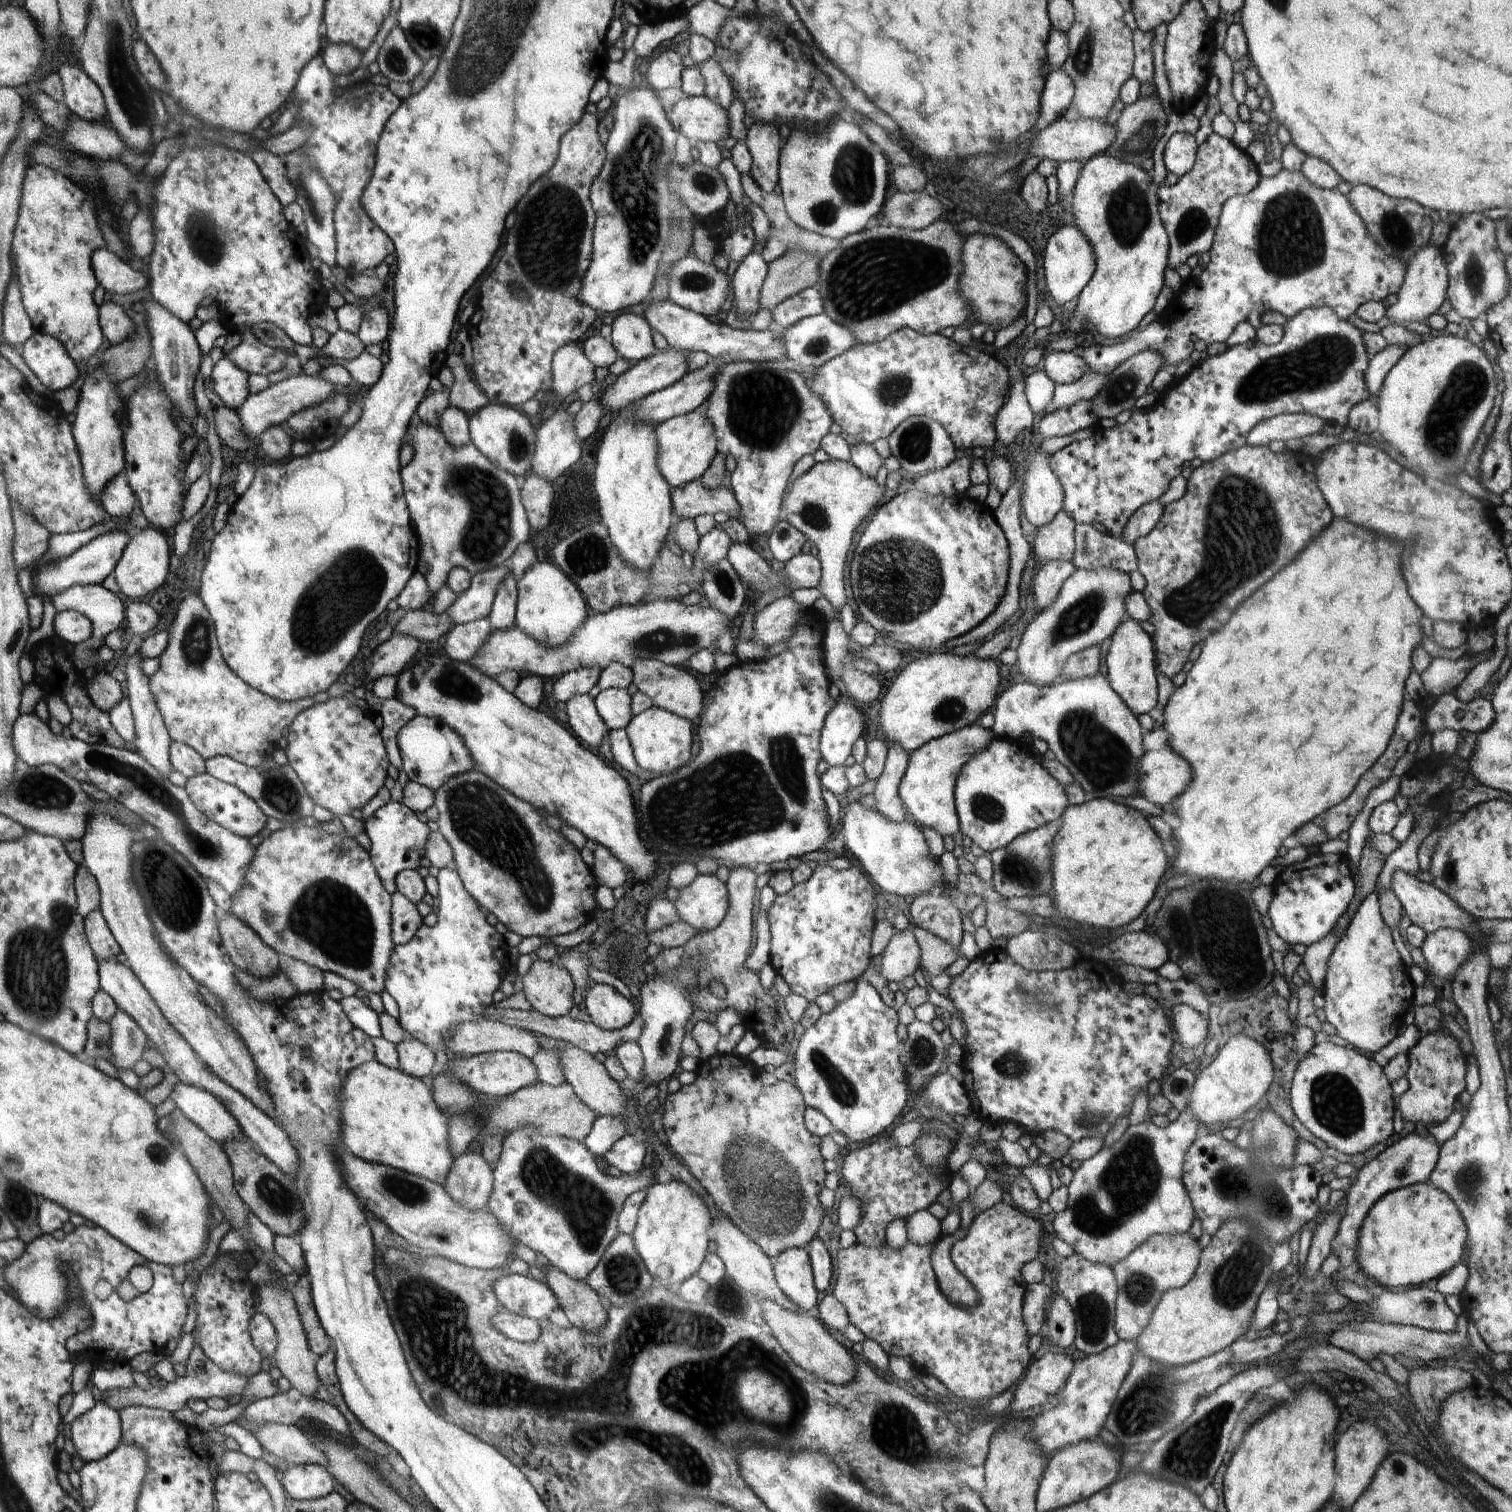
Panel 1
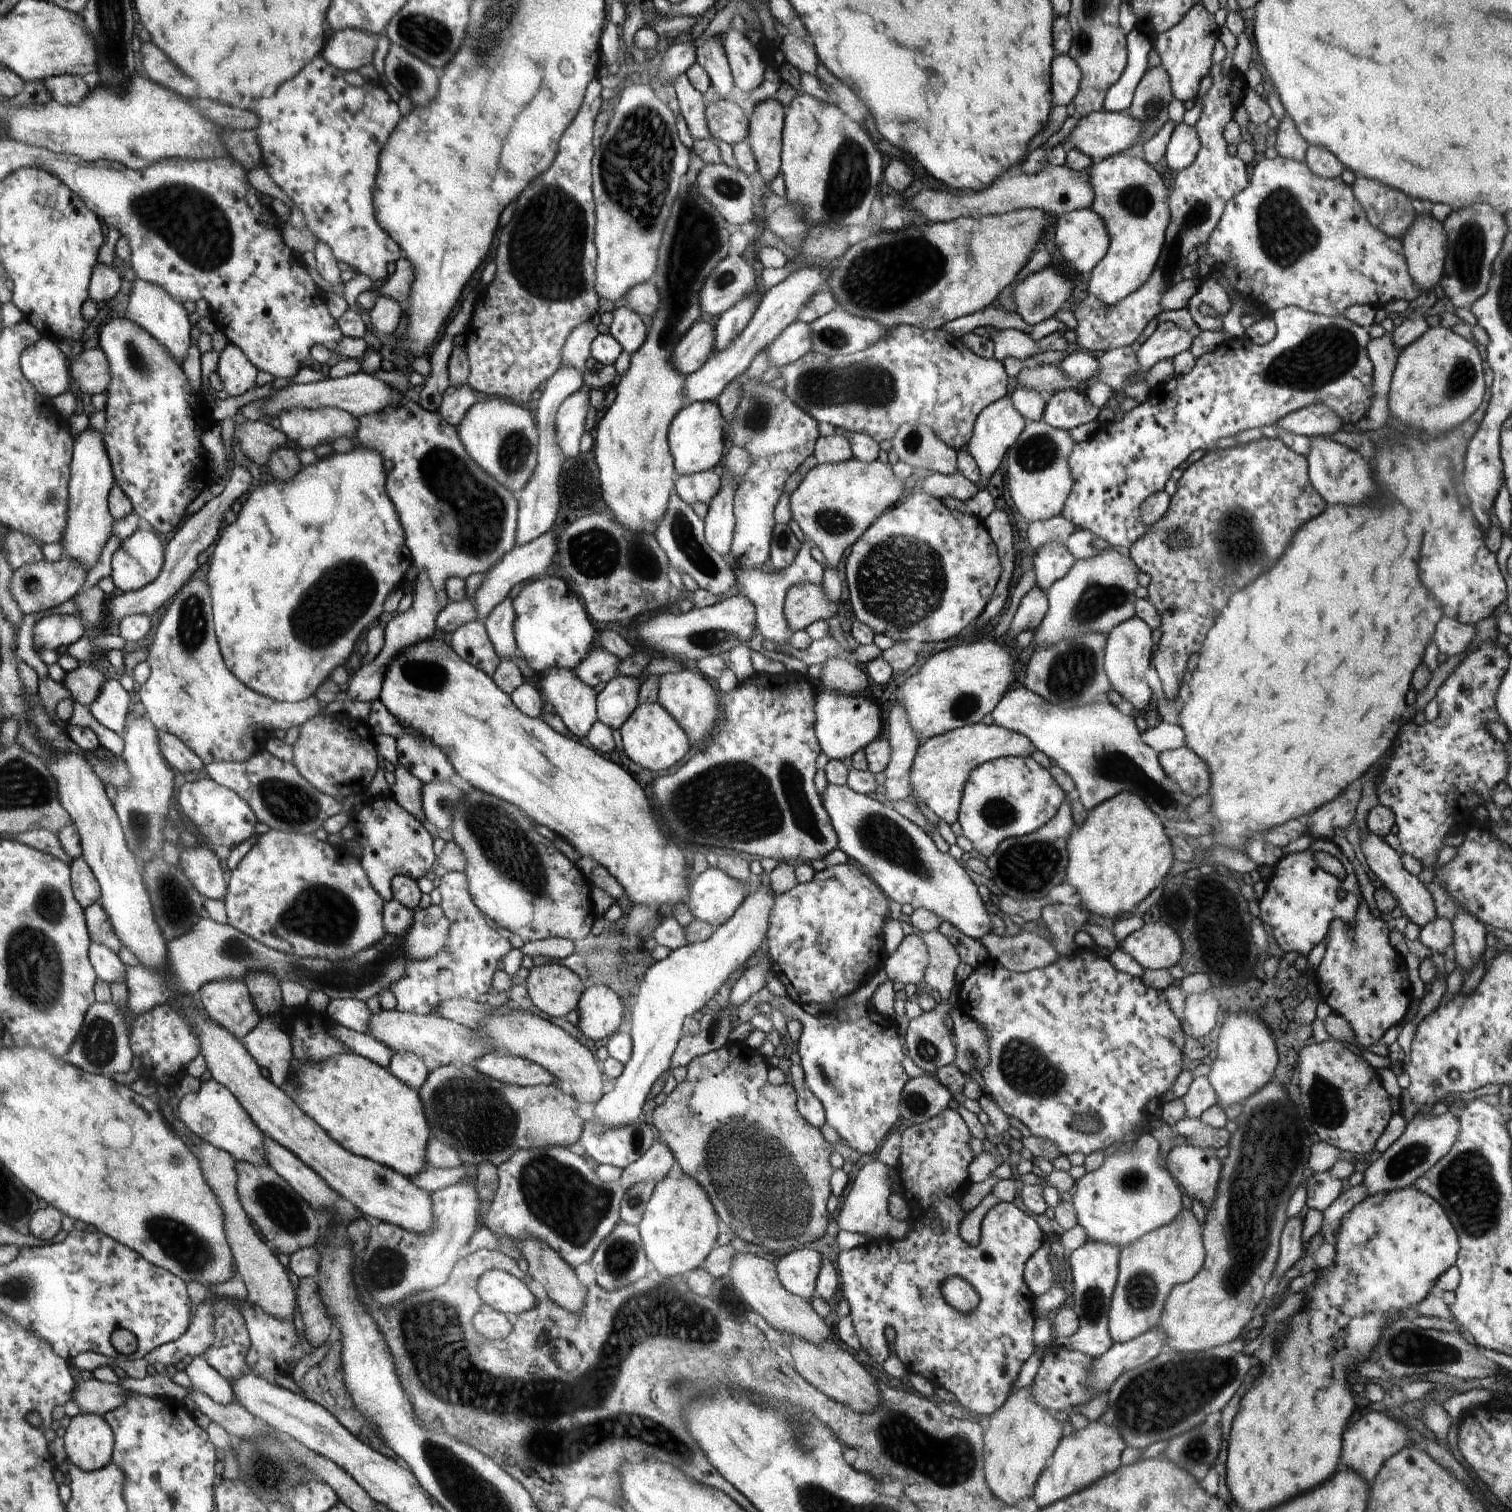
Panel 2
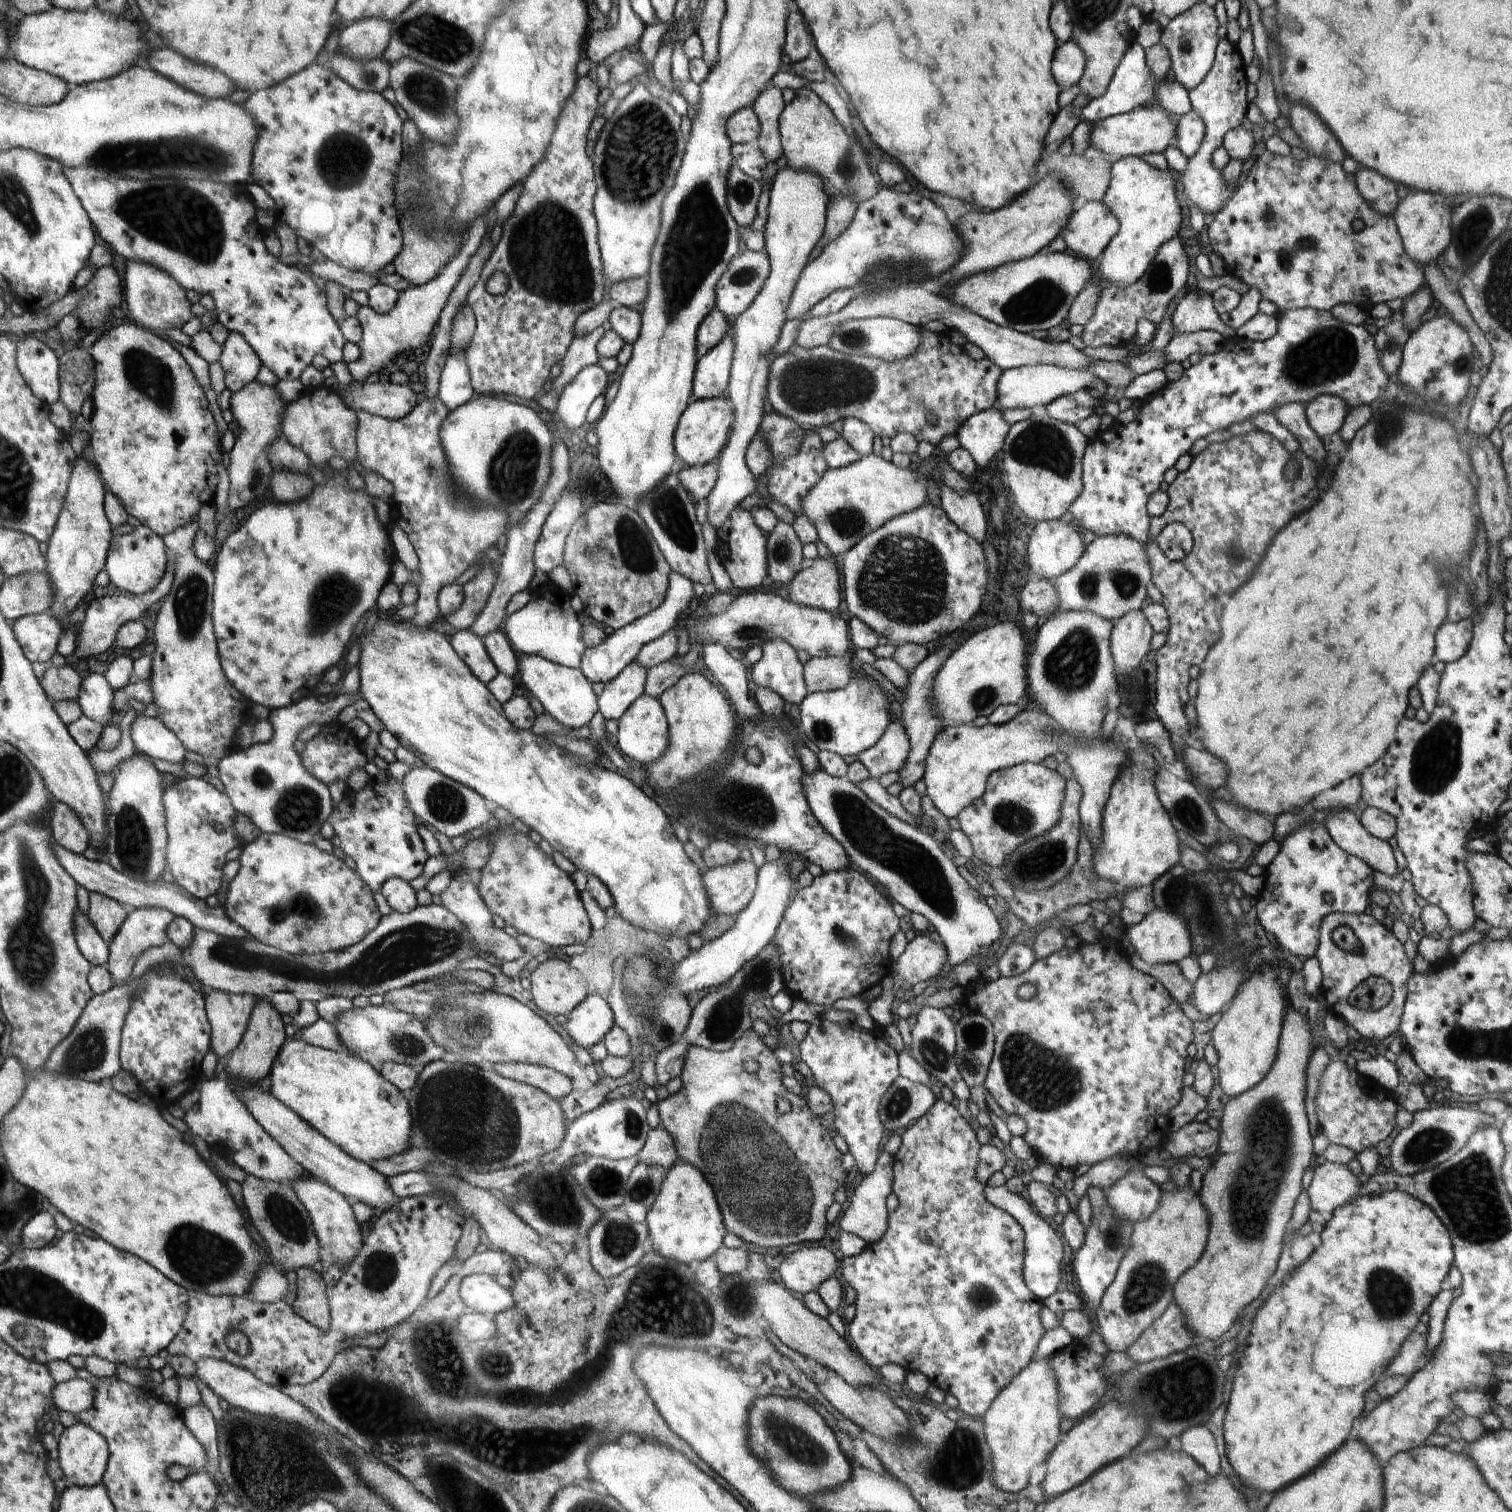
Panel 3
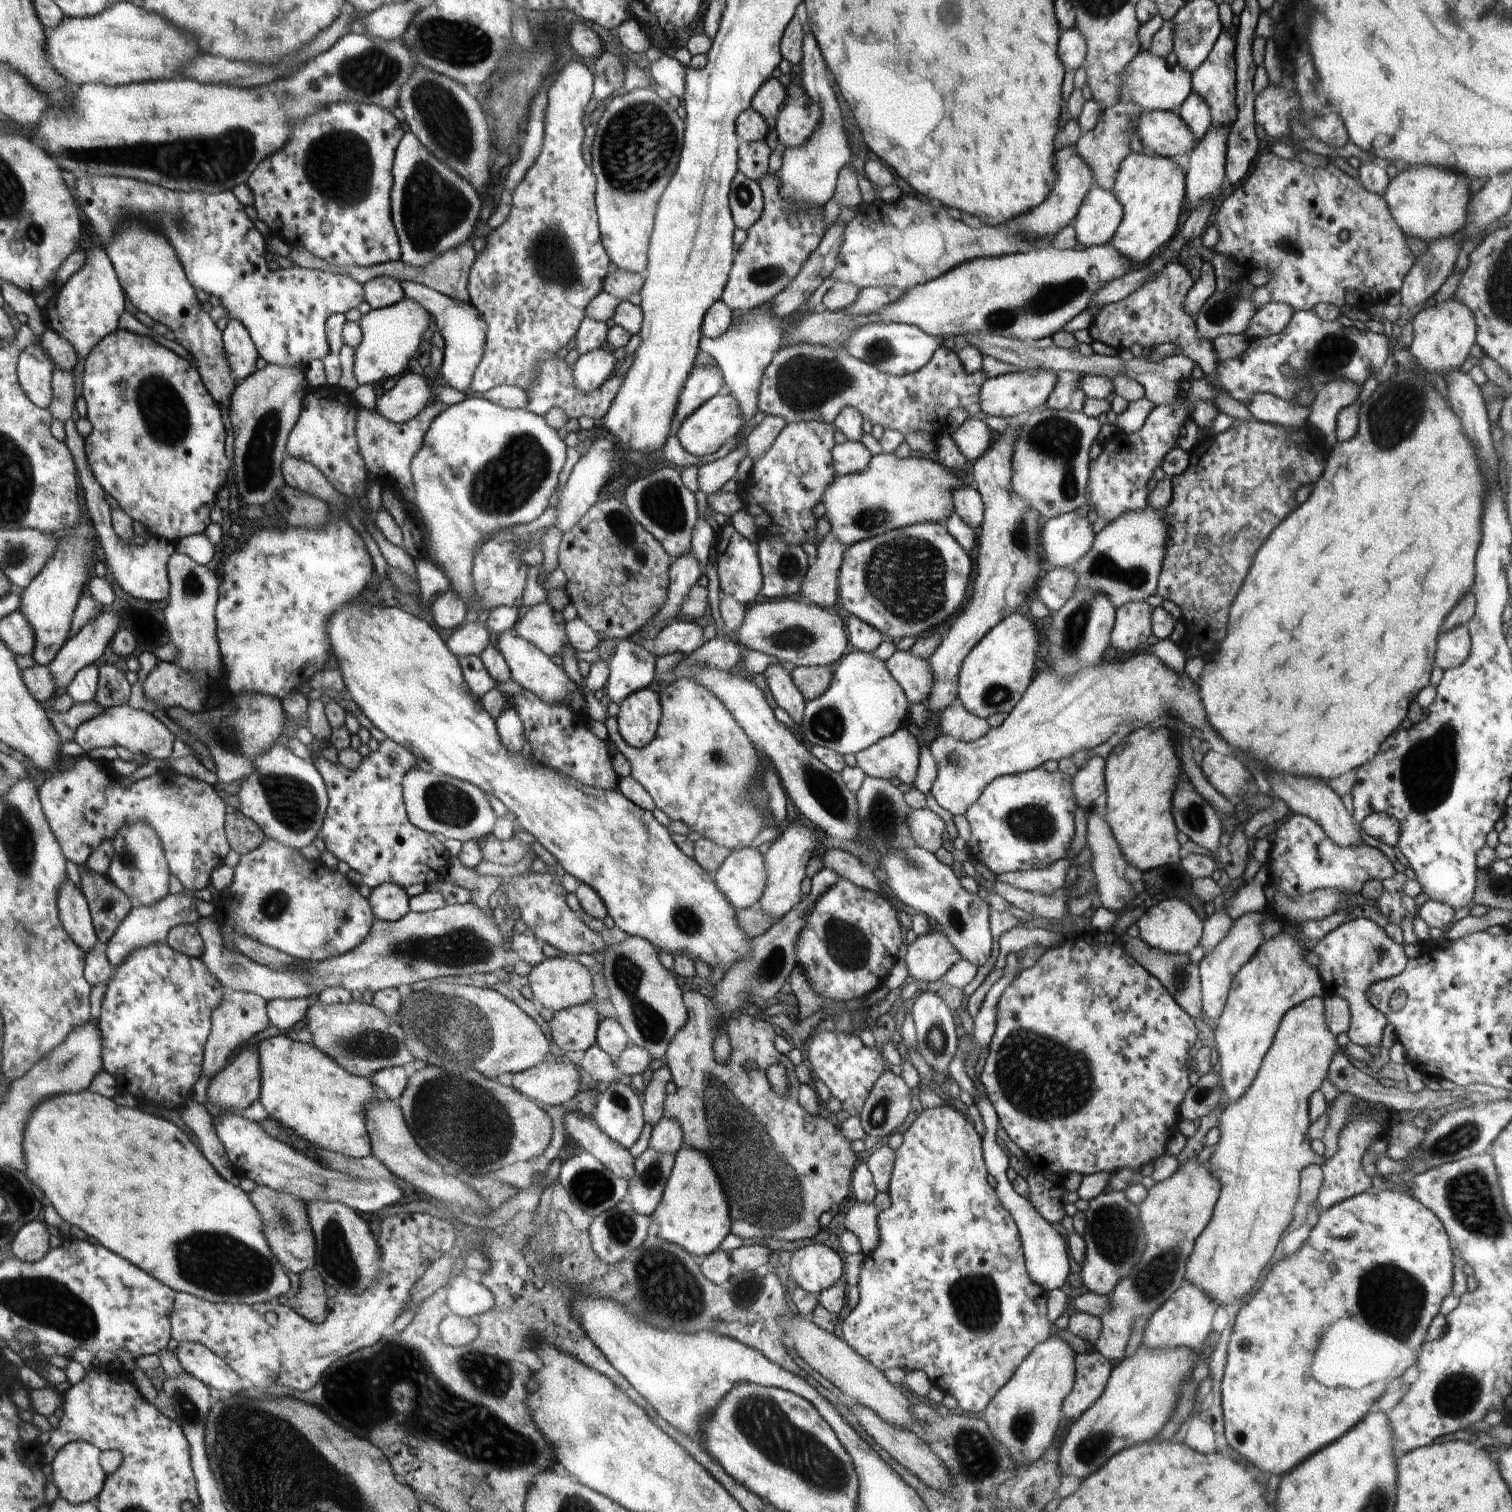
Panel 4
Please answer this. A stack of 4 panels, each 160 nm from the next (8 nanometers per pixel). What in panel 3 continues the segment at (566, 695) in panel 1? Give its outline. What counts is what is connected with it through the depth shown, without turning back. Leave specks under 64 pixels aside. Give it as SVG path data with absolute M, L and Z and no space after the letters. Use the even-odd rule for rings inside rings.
M673 571L669 576L668 594L661 606L633 623L627 624L624 628L608 631L608 636L601 645L588 647L581 658L582 672L593 682L605 684L610 682L629 662L636 660L645 644L662 636L666 631L674 629L679 622L678 616L688 611L688 606L693 603L695 597L693 582L687 576Z

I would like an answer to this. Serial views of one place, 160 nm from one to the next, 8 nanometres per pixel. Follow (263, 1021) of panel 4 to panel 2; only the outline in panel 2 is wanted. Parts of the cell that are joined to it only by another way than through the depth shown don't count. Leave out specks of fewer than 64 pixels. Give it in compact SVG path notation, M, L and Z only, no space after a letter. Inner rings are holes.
M216 981L205 984L198 1000L209 1018L233 1033L239 1041L258 1026L260 1014L245 981Z

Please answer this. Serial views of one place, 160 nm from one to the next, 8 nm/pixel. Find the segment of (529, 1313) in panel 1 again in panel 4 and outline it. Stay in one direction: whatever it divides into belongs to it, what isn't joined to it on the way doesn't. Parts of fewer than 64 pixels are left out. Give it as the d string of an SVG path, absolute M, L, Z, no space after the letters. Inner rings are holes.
M463 1275L449 1279L445 1302L449 1311L458 1316L480 1322L480 1316L496 1303L493 1293L480 1282L474 1282Z

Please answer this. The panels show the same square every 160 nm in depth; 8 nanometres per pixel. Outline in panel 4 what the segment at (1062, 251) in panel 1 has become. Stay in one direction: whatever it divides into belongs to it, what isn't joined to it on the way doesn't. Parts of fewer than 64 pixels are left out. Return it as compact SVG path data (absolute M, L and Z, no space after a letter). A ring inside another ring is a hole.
M1095 185L1088 191L1076 214L1075 232L1079 246L1105 245L1117 231L1123 206L1111 190Z

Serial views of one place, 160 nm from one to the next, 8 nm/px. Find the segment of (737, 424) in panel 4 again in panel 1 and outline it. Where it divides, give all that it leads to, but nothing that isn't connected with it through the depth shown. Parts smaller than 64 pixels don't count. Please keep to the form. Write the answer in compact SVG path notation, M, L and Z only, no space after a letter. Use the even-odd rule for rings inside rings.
M692 411L665 420L655 428L659 440L659 471L674 487L698 481L716 456L716 432L713 422L702 413Z

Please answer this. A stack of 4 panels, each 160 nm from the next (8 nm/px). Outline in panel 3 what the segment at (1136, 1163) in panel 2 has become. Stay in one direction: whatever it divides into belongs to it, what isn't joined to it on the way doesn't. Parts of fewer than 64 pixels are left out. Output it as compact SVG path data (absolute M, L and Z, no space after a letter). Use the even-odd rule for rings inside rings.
M1134 1172L1126 1173L1104 1192L1114 1212L1132 1224L1152 1215L1162 1194L1159 1186L1146 1175Z

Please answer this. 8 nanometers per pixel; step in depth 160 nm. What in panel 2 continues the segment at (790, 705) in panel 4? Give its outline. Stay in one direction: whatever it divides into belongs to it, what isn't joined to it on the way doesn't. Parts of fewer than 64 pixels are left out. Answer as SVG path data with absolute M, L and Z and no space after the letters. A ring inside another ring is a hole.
M804 536L803 542L801 542L800 550L794 559L794 562L788 568L782 569L777 572L762 572L762 569L740 569L737 564L732 565L737 582L742 584L745 595L753 602L756 608L757 615L757 630L762 634L764 640L773 642L778 647L784 647L790 644L790 636L792 631L786 622L783 615L783 602L791 590L794 589L798 583L811 582L814 584L822 584L822 567L818 567L810 550L812 550L811 540Z

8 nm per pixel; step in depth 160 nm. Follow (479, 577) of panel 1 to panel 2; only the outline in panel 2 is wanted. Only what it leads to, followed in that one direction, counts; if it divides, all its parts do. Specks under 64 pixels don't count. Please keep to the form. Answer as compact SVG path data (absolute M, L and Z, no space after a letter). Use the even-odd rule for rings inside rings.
M552 531L536 537L532 542L522 546L516 546L508 554L502 557L500 564L493 570L488 572L488 575L482 578L482 583L479 583L478 589L475 592L475 607L479 614L478 620L484 621L492 609L500 604L506 597L509 596L510 590L520 584L535 580L537 577L546 575L546 569L552 564L554 555L560 550L558 538Z

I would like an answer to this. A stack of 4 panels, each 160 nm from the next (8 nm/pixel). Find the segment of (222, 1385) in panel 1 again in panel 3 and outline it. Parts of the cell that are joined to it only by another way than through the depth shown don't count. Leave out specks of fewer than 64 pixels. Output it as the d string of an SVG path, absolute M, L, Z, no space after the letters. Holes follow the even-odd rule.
M81 1375L53 1388L53 1406L57 1410L66 1410L70 1414L79 1415L93 1403L94 1387L92 1380L86 1380Z

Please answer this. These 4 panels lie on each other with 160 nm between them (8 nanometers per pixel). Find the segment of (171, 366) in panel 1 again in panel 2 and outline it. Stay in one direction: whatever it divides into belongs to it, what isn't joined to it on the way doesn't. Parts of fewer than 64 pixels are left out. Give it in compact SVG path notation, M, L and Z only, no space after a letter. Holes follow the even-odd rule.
M137 278L132 283L130 297L125 317L135 322L140 328L151 333L161 342L174 356L177 361L184 361L190 348L190 330L192 326L188 321L189 314L186 312L186 304L178 301L159 284L152 284L150 281Z

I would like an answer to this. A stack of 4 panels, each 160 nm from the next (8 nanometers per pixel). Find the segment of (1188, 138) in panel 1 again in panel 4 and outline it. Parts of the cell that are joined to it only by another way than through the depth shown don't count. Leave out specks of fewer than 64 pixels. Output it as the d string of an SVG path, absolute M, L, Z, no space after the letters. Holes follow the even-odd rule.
M1190 93L1176 112L1190 127L1195 136L1195 142L1198 142L1206 134L1206 131L1212 127L1210 107L1199 94Z

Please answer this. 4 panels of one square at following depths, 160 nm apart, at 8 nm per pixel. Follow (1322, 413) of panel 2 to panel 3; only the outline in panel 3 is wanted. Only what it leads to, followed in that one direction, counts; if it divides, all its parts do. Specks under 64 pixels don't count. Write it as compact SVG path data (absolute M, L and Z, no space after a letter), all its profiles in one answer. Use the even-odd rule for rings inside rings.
M1320 395L1306 404L1305 415L1309 427L1319 436L1339 432L1348 406L1345 400L1334 395Z

